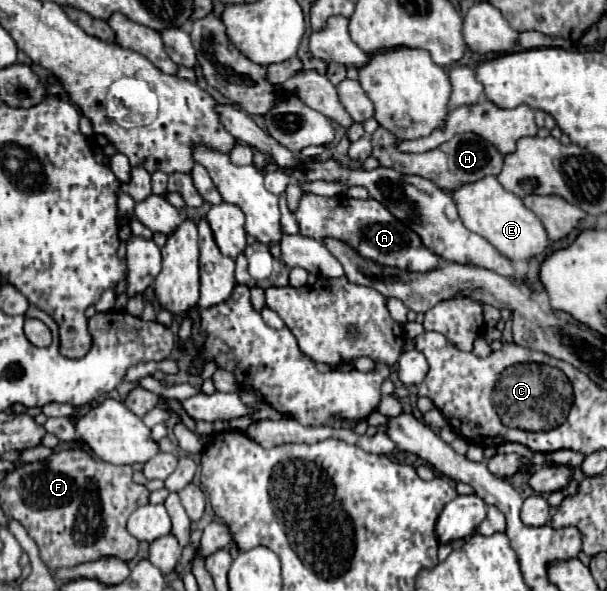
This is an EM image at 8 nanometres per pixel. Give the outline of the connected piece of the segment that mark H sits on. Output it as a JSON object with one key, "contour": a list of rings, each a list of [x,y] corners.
{"contour":[[[378,128],[372,134],[372,156],[380,162],[380,166],[384,168],[392,168],[400,174],[416,174],[422,178],[432,180],[438,188],[446,190],[446,192],[454,192],[458,190],[462,184],[470,184],[476,182],[480,178],[486,178],[488,174],[500,174],[502,164],[504,164],[504,156],[484,138],[472,134],[472,132],[464,132],[464,134],[456,134],[450,142],[438,146],[436,150],[424,152],[424,154],[400,154],[396,150],[396,138],[384,130]]]}

